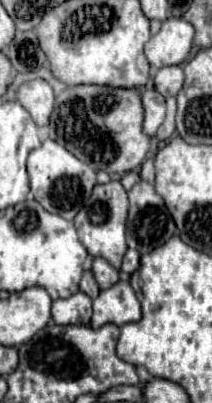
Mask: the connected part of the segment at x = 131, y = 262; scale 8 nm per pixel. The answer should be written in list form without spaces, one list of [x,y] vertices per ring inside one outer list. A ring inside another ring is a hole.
[[[127,249],[125,257],[123,257],[123,265],[121,265],[121,271],[123,273],[133,273],[135,269],[139,267],[139,253],[135,249]]]

